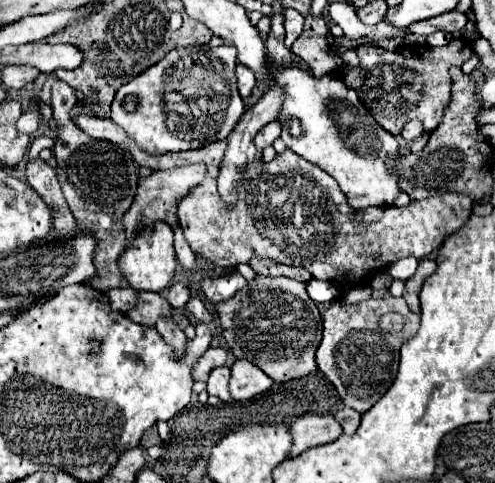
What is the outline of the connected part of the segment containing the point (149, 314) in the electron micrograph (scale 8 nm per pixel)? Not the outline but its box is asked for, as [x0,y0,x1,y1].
[128,291,172,327]

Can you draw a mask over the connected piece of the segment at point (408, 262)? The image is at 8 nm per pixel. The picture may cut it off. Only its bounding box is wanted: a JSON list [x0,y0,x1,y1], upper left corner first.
[386,257,420,281]

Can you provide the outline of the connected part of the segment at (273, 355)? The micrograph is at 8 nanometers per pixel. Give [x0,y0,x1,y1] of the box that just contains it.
[216,275,322,383]

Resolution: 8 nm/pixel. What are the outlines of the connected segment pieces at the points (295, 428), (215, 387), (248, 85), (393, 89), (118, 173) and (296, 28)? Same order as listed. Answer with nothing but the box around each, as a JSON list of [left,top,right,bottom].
[[290,415,342,457],[206,365,232,403],[236,65,256,99],[342,39,474,133],[52,81,138,291],[284,9,304,49]]

